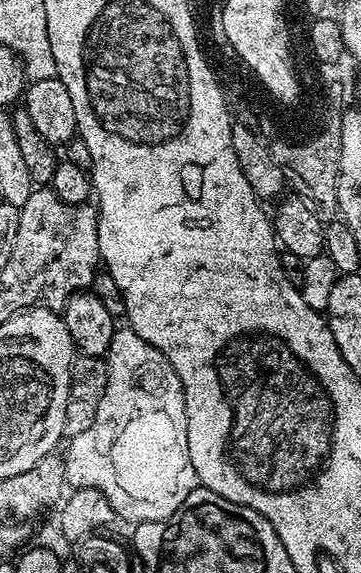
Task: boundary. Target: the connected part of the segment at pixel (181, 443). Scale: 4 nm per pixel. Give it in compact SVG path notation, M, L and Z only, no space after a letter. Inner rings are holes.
M127 325L114 333L106 362L106 393L102 393L94 425L86 433L71 436L68 455L63 456L68 483L73 488L98 489L121 520L165 519L198 485L190 461L182 381L168 358Z

